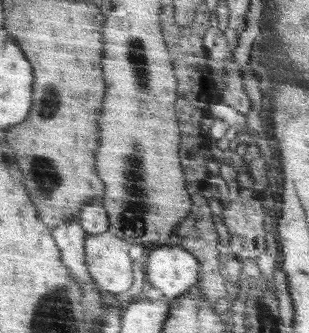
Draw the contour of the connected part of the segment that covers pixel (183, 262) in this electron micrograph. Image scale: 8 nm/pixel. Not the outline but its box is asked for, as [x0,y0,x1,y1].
[145,245,202,300]

